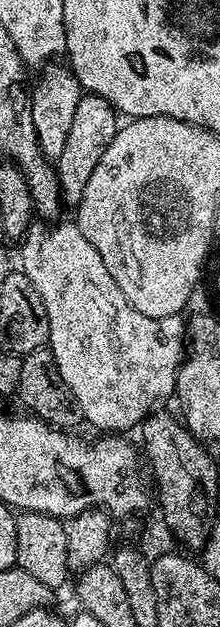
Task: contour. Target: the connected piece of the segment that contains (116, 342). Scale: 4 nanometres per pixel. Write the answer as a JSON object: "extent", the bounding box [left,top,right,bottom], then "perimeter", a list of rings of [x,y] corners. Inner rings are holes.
{"extent":[17,220,185,432],"perimeter":[[[39,220],[32,221],[25,237],[18,243],[18,246],[20,246],[17,262],[25,272],[25,276],[29,276],[29,280],[33,280],[33,288],[37,288],[37,292],[41,292],[41,300],[45,303],[45,312],[49,312],[49,336],[47,341],[51,355],[57,360],[61,380],[65,380],[65,384],[71,389],[71,395],[75,397],[75,403],[79,405],[79,410],[84,416],[86,425],[96,426],[99,429],[96,431],[99,432],[127,432],[123,430],[131,430],[134,426],[136,429],[152,410],[160,404],[166,403],[163,401],[167,397],[170,399],[174,395],[175,371],[182,364],[185,353],[185,322],[178,314],[165,316],[164,318],[154,318],[153,316],[145,316],[133,309],[125,300],[121,288],[117,288],[113,276],[109,276],[109,272],[105,268],[105,260],[101,260],[101,252],[97,252],[97,248],[93,248],[93,244],[89,244],[89,240],[85,240],[79,225],[74,221],[62,222],[55,224],[60,224],[60,226],[55,226],[52,230],[47,230],[43,234],[44,223]]]}

